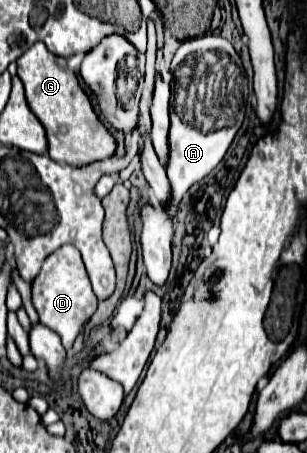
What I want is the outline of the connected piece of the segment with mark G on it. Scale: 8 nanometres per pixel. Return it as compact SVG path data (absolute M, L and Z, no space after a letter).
M35 43L17 59L17 73L25 85L25 97L31 111L47 131L49 157L53 161L85 167L115 155L117 141L113 133L101 123L91 105L91 97L83 91L77 75L67 67L65 57L57 57L49 53L43 43Z

